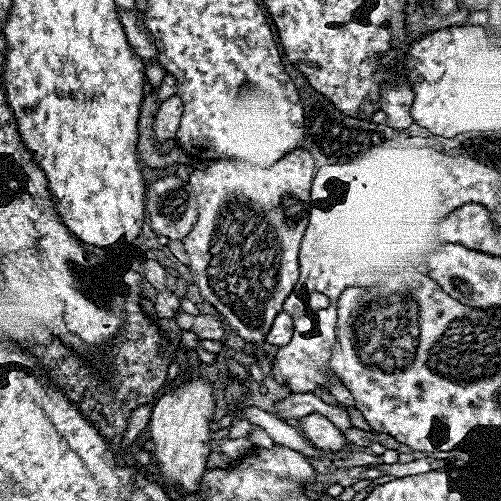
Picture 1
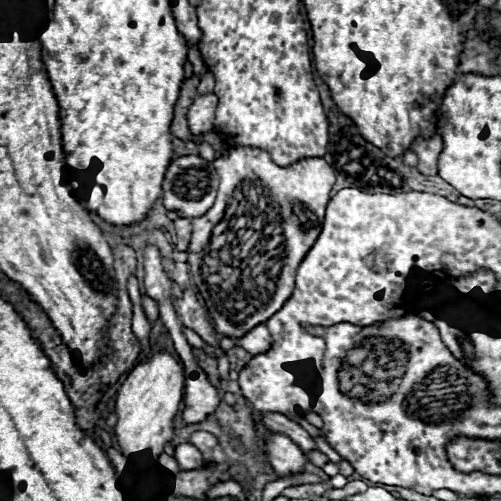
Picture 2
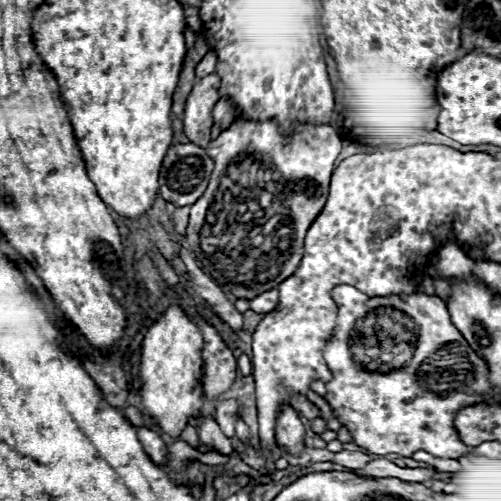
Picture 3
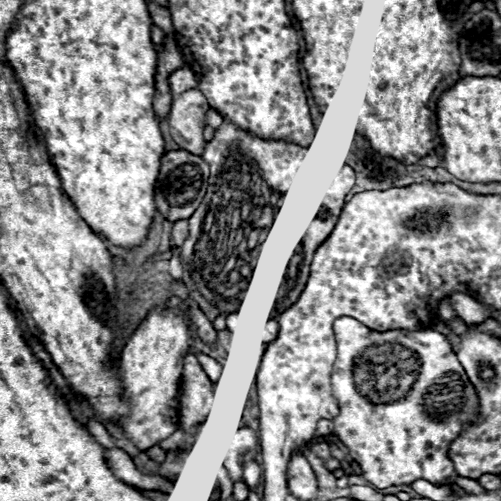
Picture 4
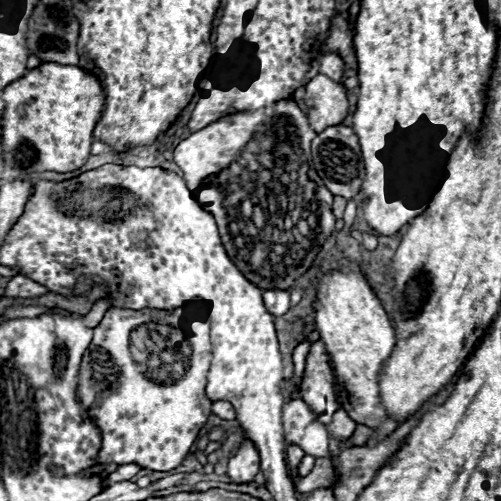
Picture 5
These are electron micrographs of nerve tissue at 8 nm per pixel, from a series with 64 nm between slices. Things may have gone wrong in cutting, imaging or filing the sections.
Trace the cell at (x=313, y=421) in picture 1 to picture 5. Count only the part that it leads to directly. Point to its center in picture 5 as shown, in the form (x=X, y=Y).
(x=243, y=467)

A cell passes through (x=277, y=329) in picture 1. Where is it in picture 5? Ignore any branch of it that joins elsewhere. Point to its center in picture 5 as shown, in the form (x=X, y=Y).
(x=277, y=303)

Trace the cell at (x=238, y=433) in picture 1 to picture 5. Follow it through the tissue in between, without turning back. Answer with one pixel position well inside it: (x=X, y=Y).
(x=300, y=424)

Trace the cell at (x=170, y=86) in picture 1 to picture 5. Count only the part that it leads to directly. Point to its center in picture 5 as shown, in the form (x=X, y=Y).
(x=329, y=64)

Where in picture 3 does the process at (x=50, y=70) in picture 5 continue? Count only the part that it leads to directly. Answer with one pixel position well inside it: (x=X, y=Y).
(x=488, y=103)

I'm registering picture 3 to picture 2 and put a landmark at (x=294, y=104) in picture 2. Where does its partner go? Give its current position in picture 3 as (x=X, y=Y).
(x=302, y=69)

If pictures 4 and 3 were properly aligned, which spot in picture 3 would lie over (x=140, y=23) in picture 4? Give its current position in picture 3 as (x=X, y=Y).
(x=168, y=16)

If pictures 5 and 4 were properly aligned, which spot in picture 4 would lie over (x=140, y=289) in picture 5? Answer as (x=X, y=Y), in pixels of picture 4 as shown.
(x=404, y=314)

